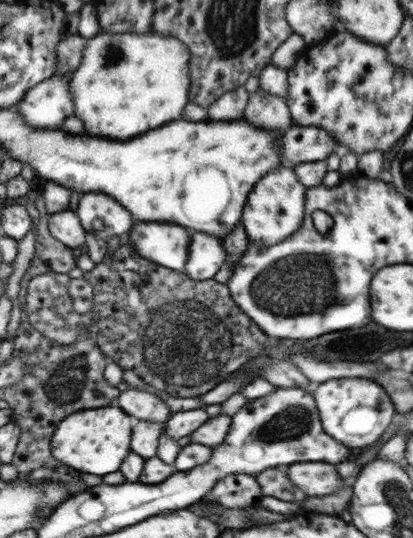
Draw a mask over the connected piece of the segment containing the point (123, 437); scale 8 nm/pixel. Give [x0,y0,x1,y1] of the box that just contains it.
[53,407,132,476]

